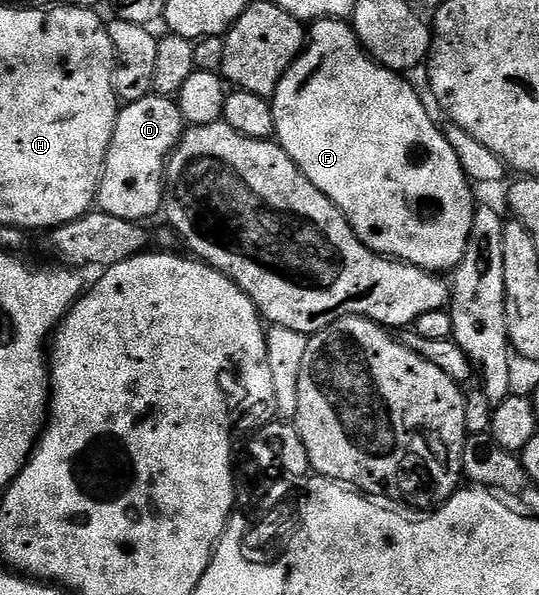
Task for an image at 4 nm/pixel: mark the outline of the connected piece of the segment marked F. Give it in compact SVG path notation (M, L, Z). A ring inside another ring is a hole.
M321 18L309 27L308 41L302 54L288 68L288 72L284 72L284 76L276 88L272 99L274 133L282 150L288 152L288 156L298 165L300 172L304 172L304 176L308 176L308 180L312 180L312 184L316 184L316 188L320 188L320 192L324 192L324 196L328 196L328 200L332 200L338 205L340 212L356 232L356 236L368 249L382 254L386 258L418 266L422 270L450 272L460 264L460 260L468 248L468 236L472 232L472 220L476 209L474 194L470 191L472 183L466 177L456 152L452 152L452 144L448 144L445 133L440 129L440 126L438 130L433 116L426 111L421 96L402 78L405 77L401 73L384 68L362 49L358 38L354 35L353 25L349 21Z

